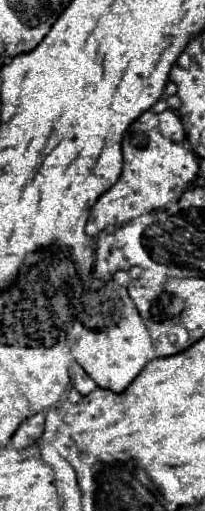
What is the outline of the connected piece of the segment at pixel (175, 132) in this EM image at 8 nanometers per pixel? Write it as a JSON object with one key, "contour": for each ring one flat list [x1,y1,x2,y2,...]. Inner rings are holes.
{"contour":[[166,109,160,115,160,133,172,141,180,141,184,137,184,127,174,109]]}

